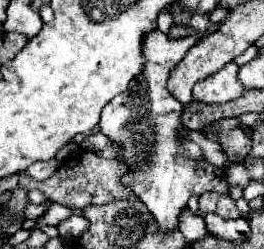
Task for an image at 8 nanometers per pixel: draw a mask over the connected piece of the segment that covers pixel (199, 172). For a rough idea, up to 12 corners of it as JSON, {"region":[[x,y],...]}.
{"region":[[144,35],[142,71],[100,117],[130,165],[124,185],[160,229],[194,193],[229,194],[184,155],[168,73],[198,41]]}

